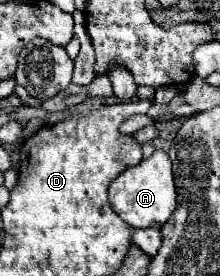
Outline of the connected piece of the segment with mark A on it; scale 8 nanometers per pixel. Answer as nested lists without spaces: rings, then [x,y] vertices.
[[[153,151],[149,159],[141,159],[141,163],[127,167],[121,175],[117,175],[109,185],[109,203],[115,213],[133,229],[137,227],[161,227],[175,209],[175,183],[171,173],[171,161],[165,151]]]

